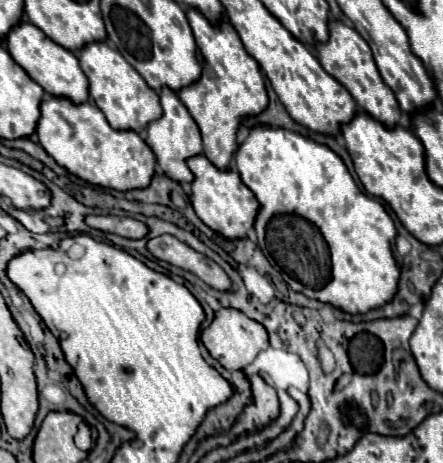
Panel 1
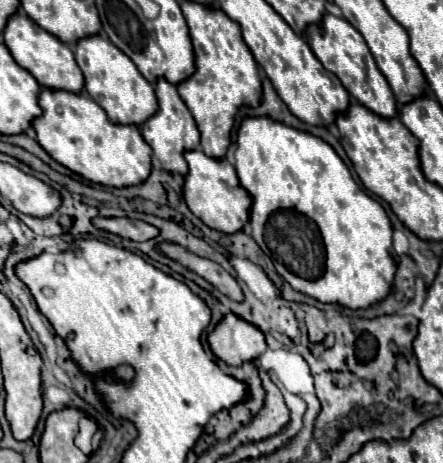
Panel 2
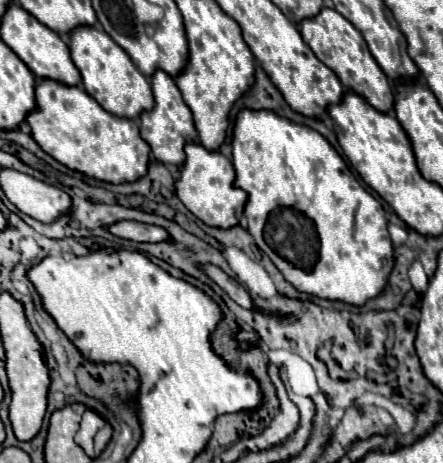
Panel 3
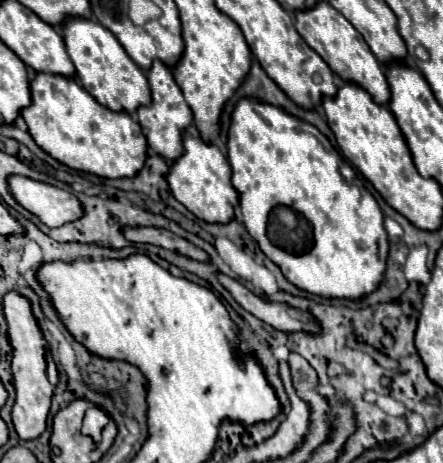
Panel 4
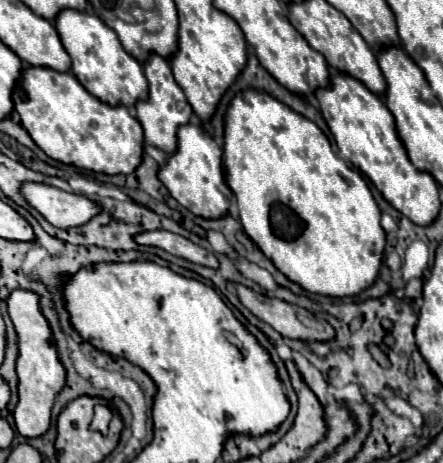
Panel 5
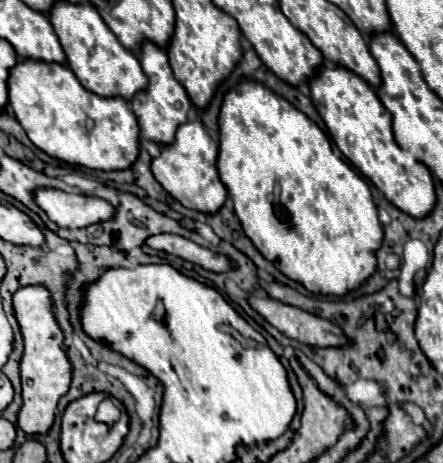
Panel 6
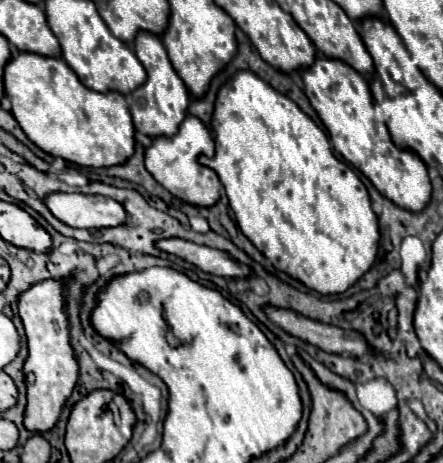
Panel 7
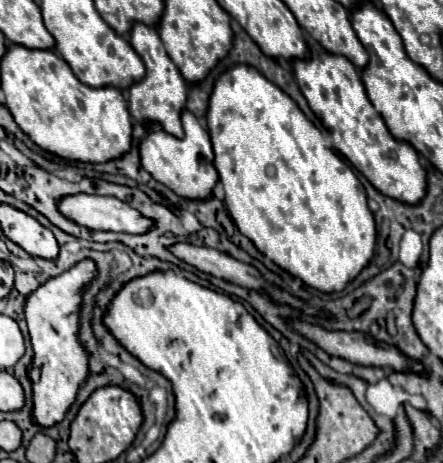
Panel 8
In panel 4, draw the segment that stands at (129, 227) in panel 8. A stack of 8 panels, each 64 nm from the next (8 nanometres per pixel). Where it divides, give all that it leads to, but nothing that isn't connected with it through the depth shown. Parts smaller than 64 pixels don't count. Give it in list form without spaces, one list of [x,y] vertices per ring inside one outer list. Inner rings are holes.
[[[12,174],[8,176],[8,190],[22,208],[38,216],[46,226],[62,226],[64,222],[72,222],[82,216],[78,198],[52,184]]]

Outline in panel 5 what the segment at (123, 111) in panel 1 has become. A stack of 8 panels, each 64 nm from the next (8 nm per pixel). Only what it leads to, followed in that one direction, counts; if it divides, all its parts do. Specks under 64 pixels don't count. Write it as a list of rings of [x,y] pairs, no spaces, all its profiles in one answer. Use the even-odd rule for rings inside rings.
[[[62,10],[54,24],[66,52],[72,58],[74,76],[84,88],[88,88],[88,92],[92,92],[92,96],[106,104],[124,104],[126,108],[148,96],[148,82],[144,80],[142,64],[138,64],[138,60],[122,48],[116,32],[112,32],[112,28],[108,28],[96,14]]]

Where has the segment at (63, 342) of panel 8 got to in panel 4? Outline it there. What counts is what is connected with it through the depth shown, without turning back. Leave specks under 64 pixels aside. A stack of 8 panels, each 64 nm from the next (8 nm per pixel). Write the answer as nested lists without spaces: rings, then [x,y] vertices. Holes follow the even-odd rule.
[[[6,292],[2,304],[4,304],[4,318],[8,324],[8,340],[12,346],[12,378],[16,388],[12,422],[14,422],[16,434],[22,440],[32,440],[32,438],[38,438],[46,428],[52,390],[58,382],[58,370],[46,348],[46,340],[42,338],[38,322],[32,316],[30,302],[16,292]]]

